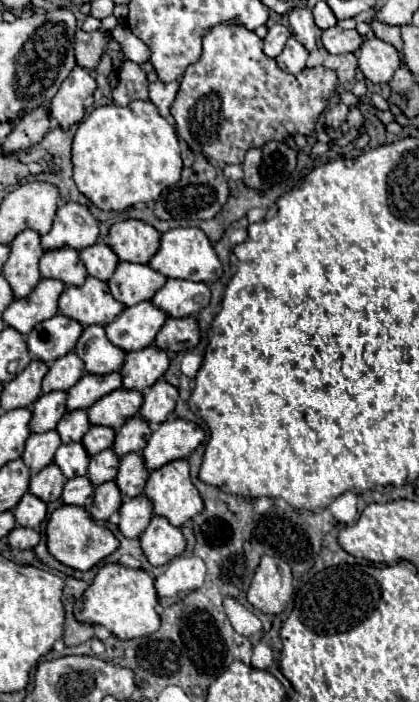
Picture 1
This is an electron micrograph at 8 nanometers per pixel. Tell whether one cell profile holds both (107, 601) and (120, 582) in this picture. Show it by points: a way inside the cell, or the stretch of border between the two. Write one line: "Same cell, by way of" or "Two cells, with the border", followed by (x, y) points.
Same cell, by way of (110, 586)

